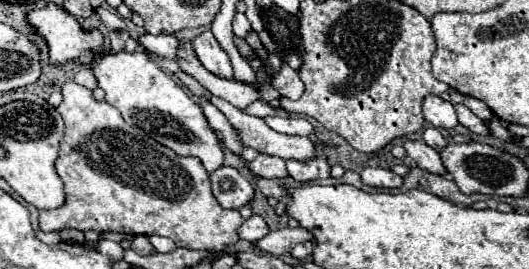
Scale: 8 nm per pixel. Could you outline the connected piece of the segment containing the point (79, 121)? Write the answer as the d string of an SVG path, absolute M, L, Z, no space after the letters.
M73 80L61 86L61 94L63 102L57 106L57 110L65 122L65 136L61 140L55 168L65 184L65 204L57 210L39 212L39 228L43 232L75 228L81 232L97 230L131 236L157 234L171 238L179 248L191 250L227 250L239 240L237 228L243 224L243 218L237 210L225 210L219 206L211 192L209 172L203 168L199 158L177 156L167 146L161 146L153 138L127 126L117 108L105 100L95 100L91 90Z

